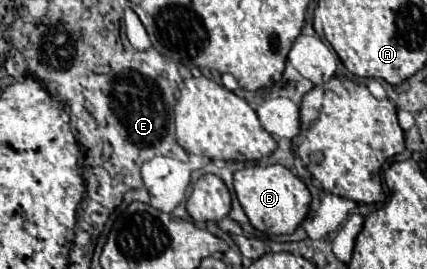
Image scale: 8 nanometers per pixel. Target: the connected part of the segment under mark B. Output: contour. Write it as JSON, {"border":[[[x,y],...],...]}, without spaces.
{"border":[[[254,165],[234,173],[236,197],[250,219],[252,227],[268,235],[290,235],[304,221],[310,207],[310,193],[306,185],[284,165]]]}

